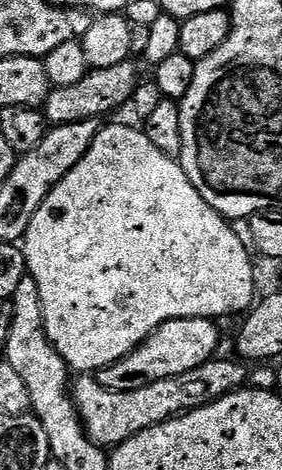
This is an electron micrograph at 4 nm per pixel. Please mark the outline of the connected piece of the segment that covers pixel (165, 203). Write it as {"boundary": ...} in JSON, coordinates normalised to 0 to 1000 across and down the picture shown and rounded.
{"boundary":[[[411,264],[369,266],[351,287],[330,298],[316,323],[245,366],[245,374],[220,379],[167,413],[167,423],[131,443],[131,460],[103,477],[96,498],[78,511],[74,530],[96,555],[96,581],[131,604],[131,621],[145,630],[145,664],[152,666],[152,696],[167,721],[195,734],[195,747],[234,766],[241,781],[266,791],[348,791],[457,757],[472,740],[486,740],[550,700],[599,681],[631,677],[741,677],[780,681],[801,668],[848,668],[887,662],[911,640],[904,626],[904,566],[890,560],[894,534],[879,517],[848,509],[823,474],[791,457],[773,455],[684,400],[670,374],[656,374],[649,355],[621,336],[585,332],[571,315],[543,315],[543,298],[504,274],[475,268]]]}

